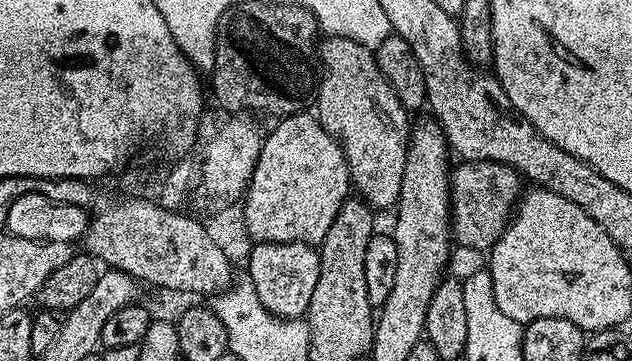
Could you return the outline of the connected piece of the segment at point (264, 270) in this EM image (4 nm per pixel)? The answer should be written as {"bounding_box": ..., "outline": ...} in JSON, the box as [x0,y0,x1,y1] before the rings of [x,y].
{"bounding_box":[246,241,321,319],"outline":[[[264,241],[250,246],[251,254],[247,257],[246,276],[257,291],[257,299],[273,315],[288,319],[299,319],[306,314],[309,299],[313,299],[313,287],[321,271],[319,250],[304,241],[293,243],[265,243]]]}

